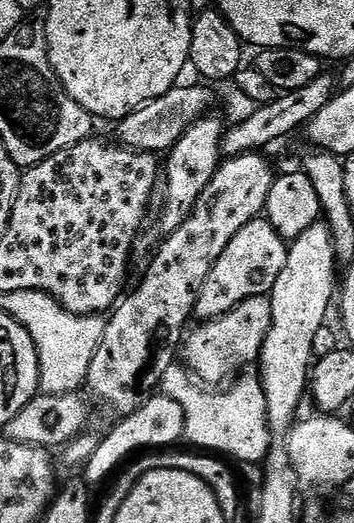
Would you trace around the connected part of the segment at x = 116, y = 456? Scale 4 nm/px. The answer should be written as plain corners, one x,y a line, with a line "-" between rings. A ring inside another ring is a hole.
159,392
153,393
152,398
146,400
142,408
138,408
138,412
123,415
119,421
120,423
108,435
105,433
101,437
94,456
86,464
86,471
88,470
86,478
89,483
95,484
102,481
112,469
115,471
121,463
131,459
135,455
132,454
135,450
152,450
155,446
172,448
175,447
172,445
176,441
184,438
186,416
182,412
182,404
178,404
178,400
170,400
165,394

